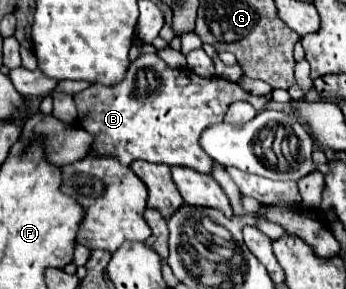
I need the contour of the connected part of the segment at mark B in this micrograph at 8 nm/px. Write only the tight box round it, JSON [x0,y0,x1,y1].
[74,54,268,174]

